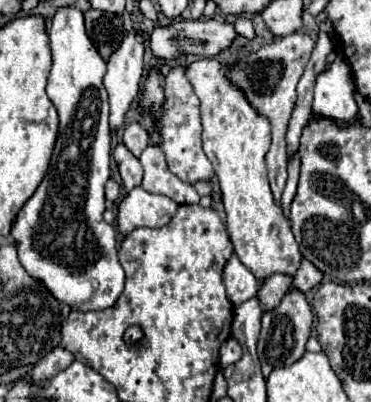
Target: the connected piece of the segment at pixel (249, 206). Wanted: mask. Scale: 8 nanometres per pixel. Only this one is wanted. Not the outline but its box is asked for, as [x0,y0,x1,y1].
[187,60,303,282]

